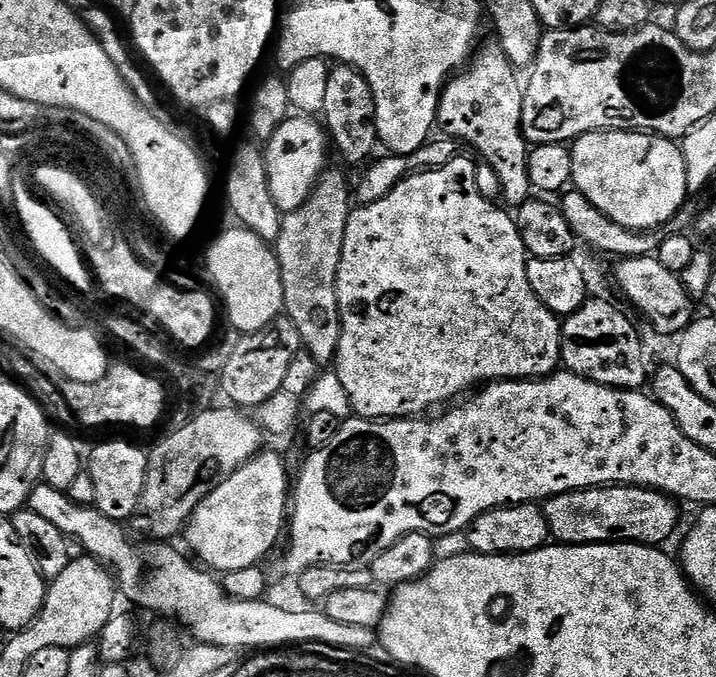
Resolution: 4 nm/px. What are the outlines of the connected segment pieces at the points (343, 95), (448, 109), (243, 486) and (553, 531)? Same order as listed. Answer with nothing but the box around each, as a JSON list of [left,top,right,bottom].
[[322,63,378,164],[436,42,530,189],[186,450,290,570],[542,486,680,546]]

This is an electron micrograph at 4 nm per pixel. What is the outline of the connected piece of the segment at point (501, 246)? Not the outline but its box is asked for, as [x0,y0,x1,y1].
[334,154,562,420]

